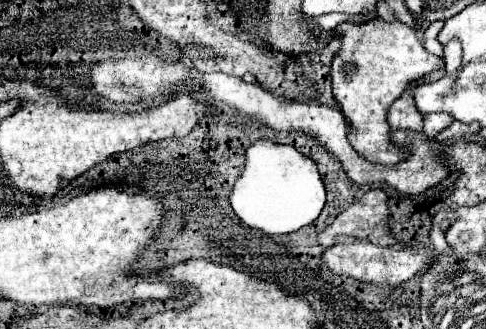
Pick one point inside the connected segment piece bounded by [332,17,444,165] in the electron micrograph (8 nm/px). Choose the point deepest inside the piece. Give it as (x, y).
(377, 60)

